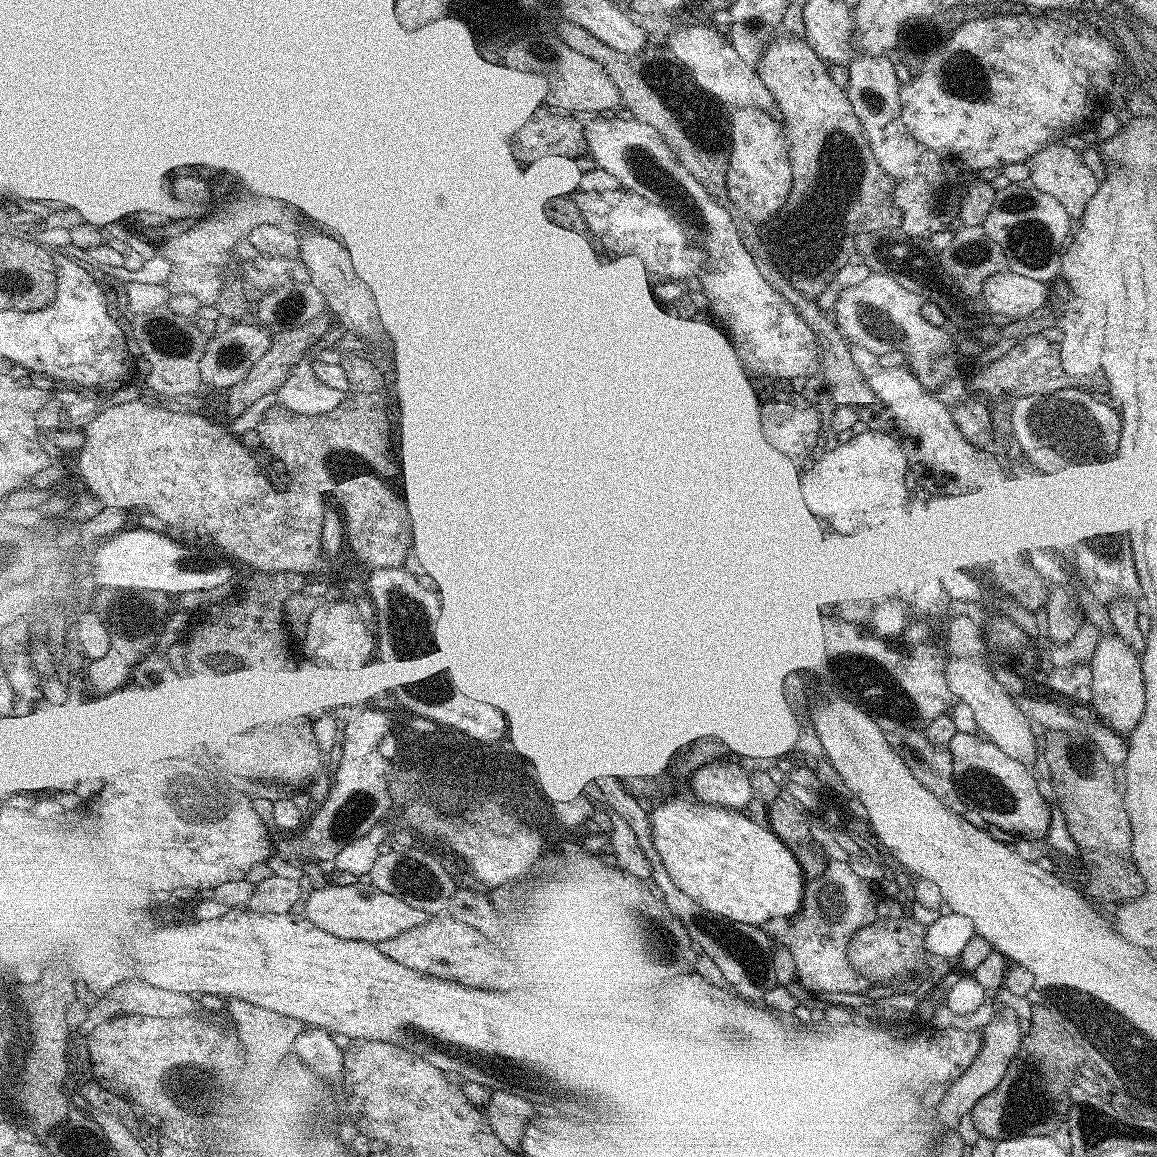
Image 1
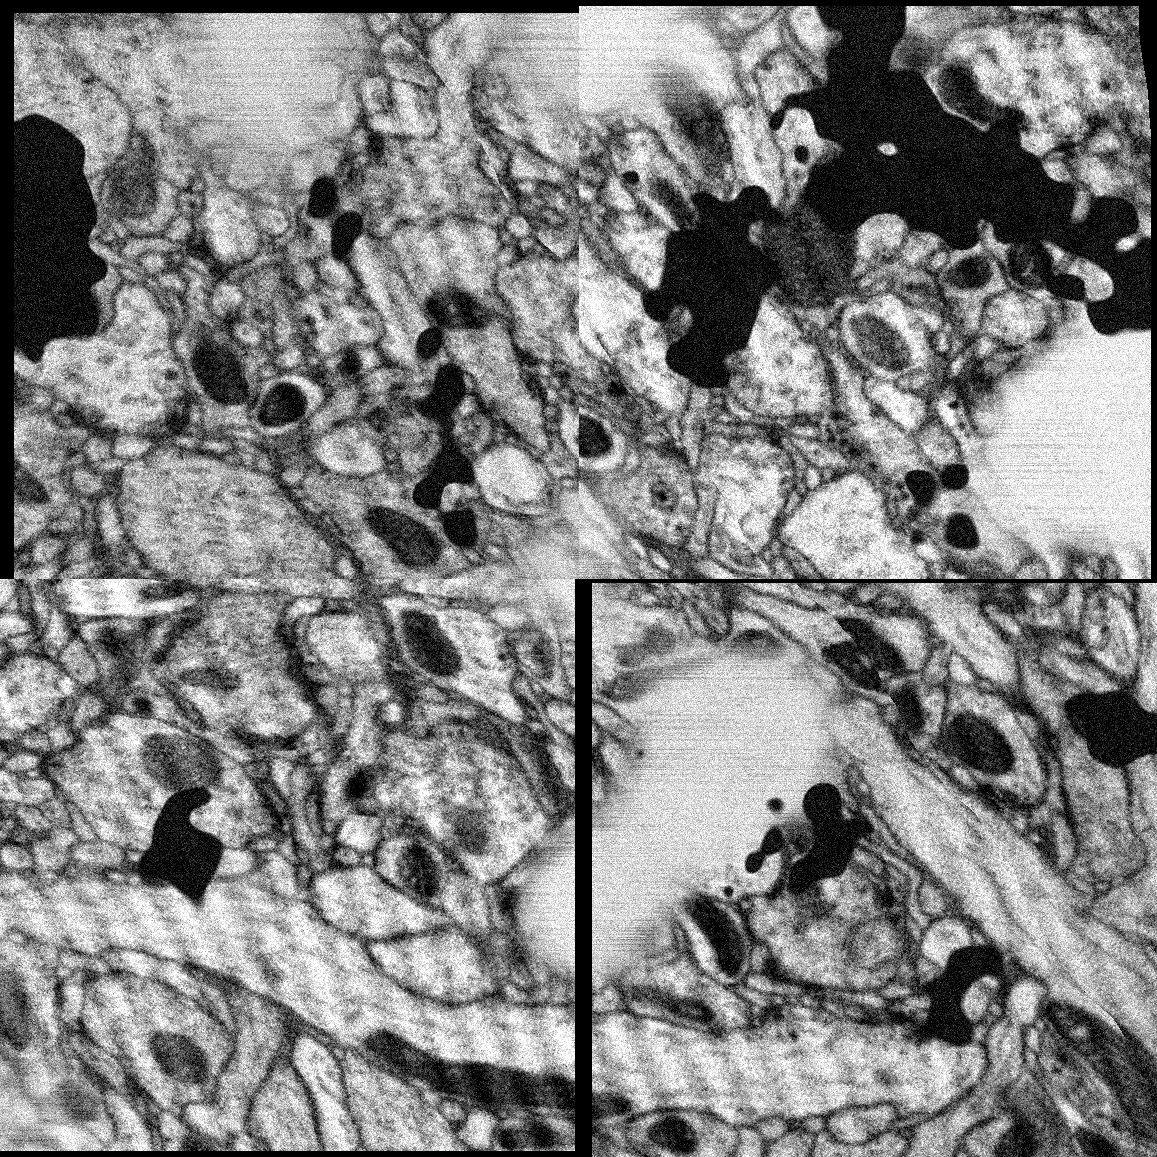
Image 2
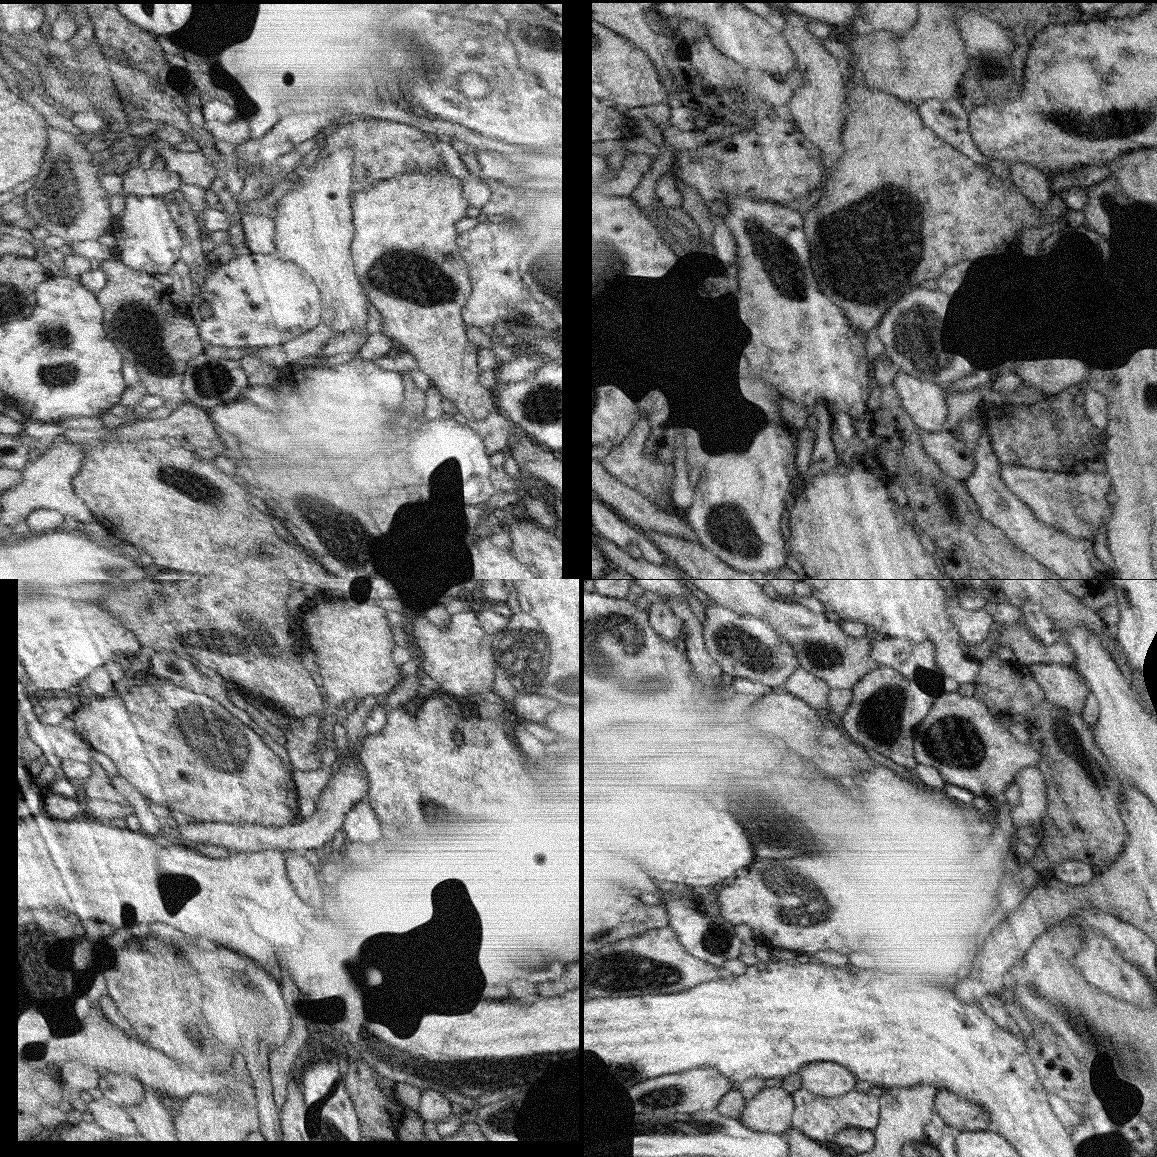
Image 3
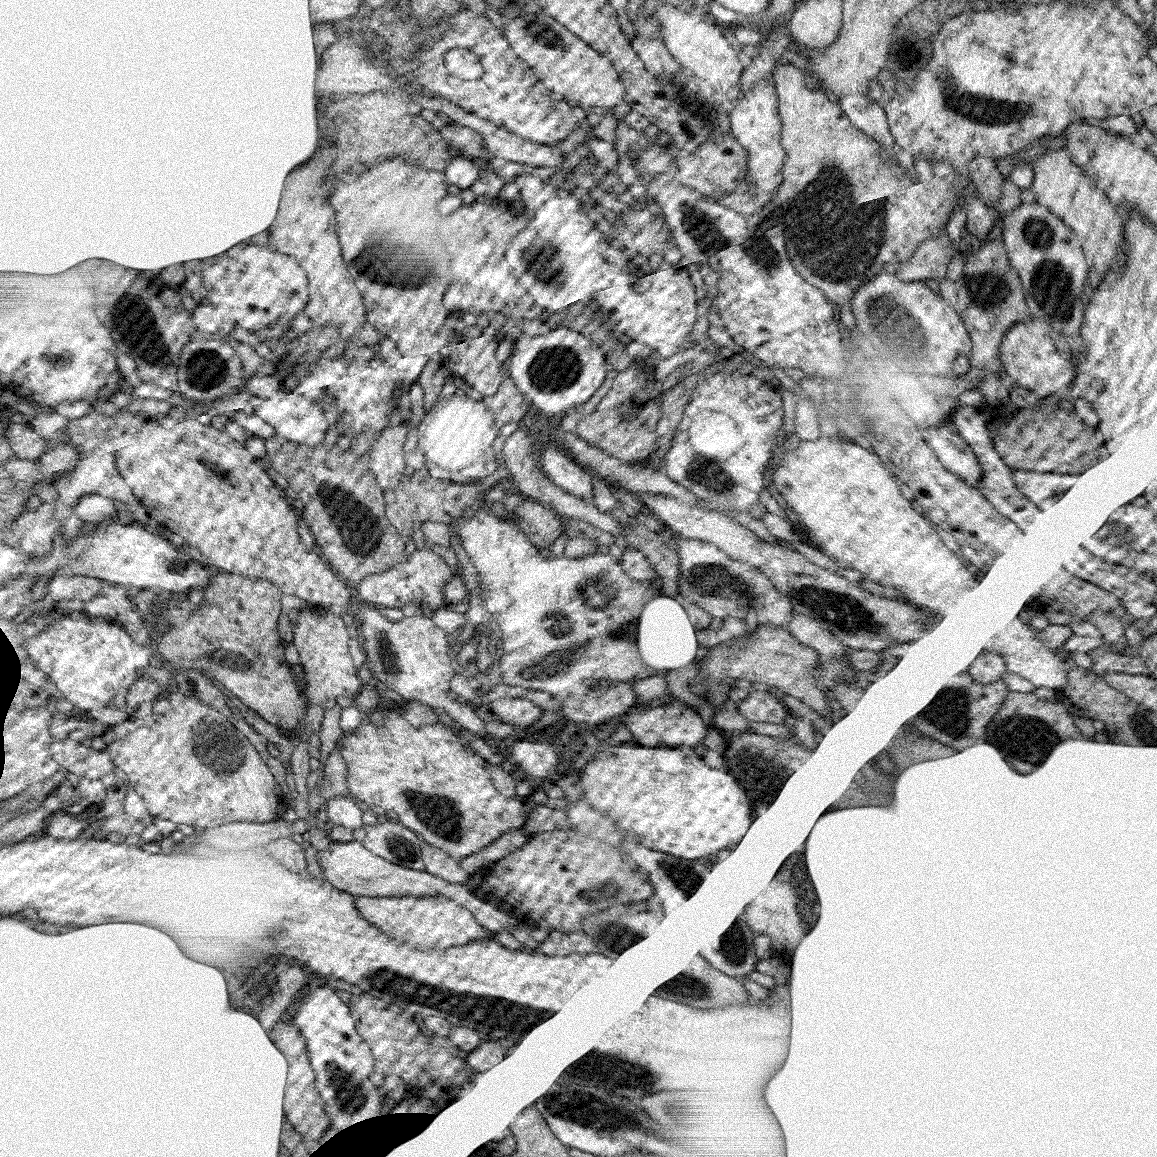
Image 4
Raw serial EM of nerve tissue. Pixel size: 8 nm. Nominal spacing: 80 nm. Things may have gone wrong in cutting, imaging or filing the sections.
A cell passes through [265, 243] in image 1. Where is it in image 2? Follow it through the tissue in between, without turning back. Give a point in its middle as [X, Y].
[334, 269]

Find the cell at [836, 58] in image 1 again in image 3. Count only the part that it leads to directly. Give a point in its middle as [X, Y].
[895, 14]

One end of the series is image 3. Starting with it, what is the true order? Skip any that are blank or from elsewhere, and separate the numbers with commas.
3, 4, 2, 1

